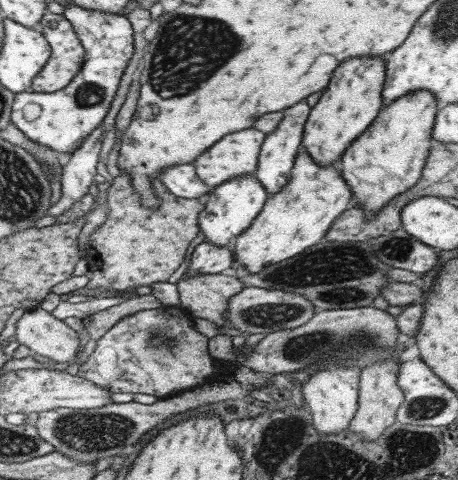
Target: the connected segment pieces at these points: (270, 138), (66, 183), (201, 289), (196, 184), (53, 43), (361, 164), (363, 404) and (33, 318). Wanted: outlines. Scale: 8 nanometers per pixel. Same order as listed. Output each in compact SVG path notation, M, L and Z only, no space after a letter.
M297 102L295 106L283 110L283 120L279 122L279 126L273 132L265 135L261 143L253 175L259 180L259 184L265 188L268 195L279 192L289 180L289 172L293 166L295 156L301 148L303 127L305 126L305 121L307 121L309 110L309 105L303 104L303 102Z
M101 124L81 142L81 146L67 158L61 166L60 194L55 197L48 214L59 216L71 208L81 196L92 191L94 186L93 175L102 142Z
M230 272L219 274L183 274L175 283L179 293L179 306L190 318L213 322L218 329L227 327L225 310L227 300L237 294L243 283Z
M192 163L163 168L163 172L159 172L157 178L169 192L181 198L198 199L199 196L208 194L211 189L197 178Z
M45 12L34 29L39 30L43 38L48 42L50 54L47 62L43 64L43 68L35 74L34 80L31 80L29 90L46 93L61 90L79 72L79 68L83 64L83 47L81 47L77 35L75 35L71 23L61 14Z
M427 90L395 98L393 102L383 103L379 115L345 148L336 165L351 193L351 205L363 210L367 220L419 180L433 143L431 131L437 110L437 100Z
M393 360L377 362L360 370L357 410L347 426L353 434L359 434L359 440L365 442L377 440L381 432L396 421L396 410L403 400L403 394L396 384L397 371L399 371L399 363L396 364Z
M39 307L23 312L15 322L15 339L19 345L27 347L31 354L47 357L52 362L73 364L80 356L78 335L69 326L65 326L63 321Z

